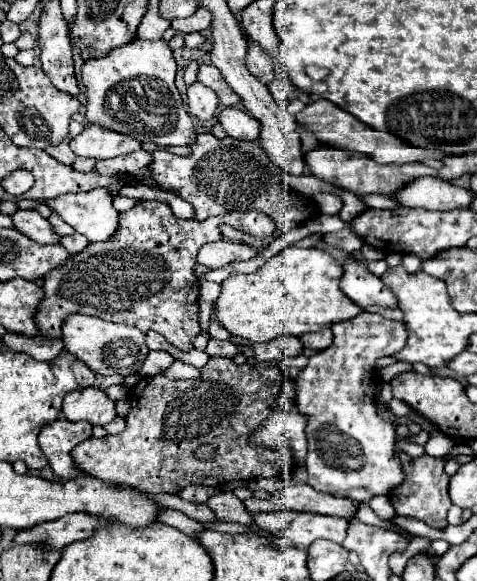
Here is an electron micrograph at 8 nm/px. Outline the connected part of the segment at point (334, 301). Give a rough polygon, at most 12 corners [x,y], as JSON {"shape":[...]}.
{"shape":[[321,249],[221,283],[215,319],[253,343],[361,313]]}

